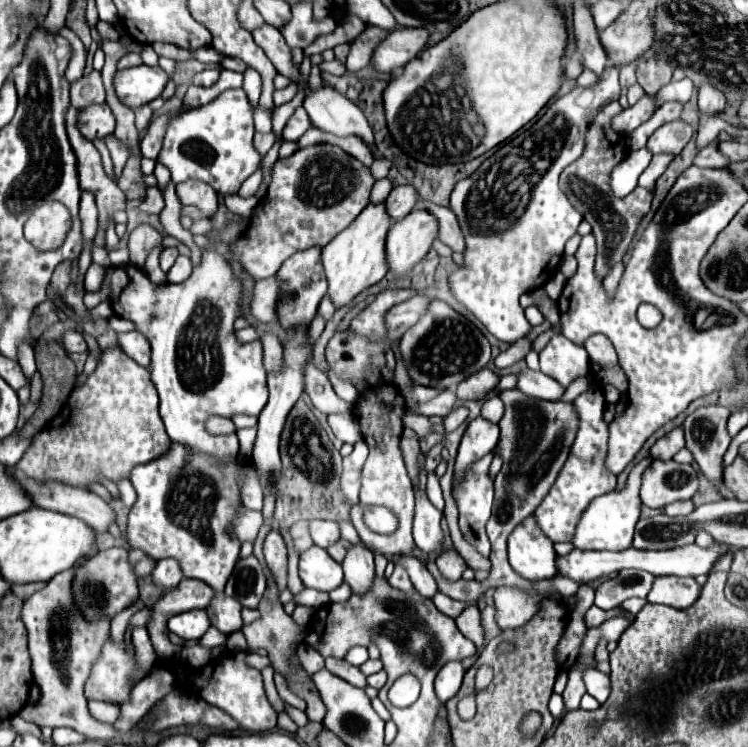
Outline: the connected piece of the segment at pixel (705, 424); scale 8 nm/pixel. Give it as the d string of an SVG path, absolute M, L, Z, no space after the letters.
M720 405L700 407L684 421L686 449L694 455L694 461L698 463L702 475L716 491L722 483L722 457L730 445L730 437L726 431L728 415L730 411Z

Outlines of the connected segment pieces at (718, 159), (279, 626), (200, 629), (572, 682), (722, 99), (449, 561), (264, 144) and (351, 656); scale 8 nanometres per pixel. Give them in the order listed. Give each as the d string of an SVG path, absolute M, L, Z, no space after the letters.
M714 141L714 143L706 145L704 149L700 149L700 153L698 153L698 157L694 157L694 163L692 163L692 165L704 167L704 169L724 169L726 163L730 163L728 157L724 157L724 155L716 149L716 141Z
M272 577L272 579L270 579L270 585L268 585L264 597L262 597L262 603L258 605L260 619L256 619L256 621L250 623L250 625L244 625L242 633L246 635L246 641L248 641L248 649L250 649L250 651L254 651L256 645L264 647L266 653L268 653L268 659L270 659L272 667L274 667L276 671L280 671L282 675L286 675L286 673L288 673L288 655L290 655L290 647L292 647L294 643L298 643L298 641L304 639L304 627L296 625L296 623L292 621L292 617L284 613L282 603L280 603L280 599L278 599L278 593L280 593L280 591L278 591L276 579Z
M194 609L180 615L174 615L168 619L168 629L176 633L180 639L192 639L198 641L208 629L210 629L210 617L206 617L206 611Z
M572 669L572 671L568 673L568 685L566 685L564 693L562 693L566 713L580 709L580 699L582 699L582 695L586 693L584 683L582 683L582 677L580 677L580 671L582 671L582 669Z
M710 83L700 85L700 89L698 89L698 107L700 107L700 111L716 115L716 113L724 111L724 105L726 105L726 95L722 91L718 91Z
M452 549L448 551L442 551L436 559L436 565L438 565L438 571L440 575L446 579L446 581L458 581L462 571L468 567L466 561Z
M256 133L256 135L254 135L254 147L256 147L256 151L258 151L262 157L270 151L270 147L274 145L274 141L276 141L274 133L270 133L270 135L260 135L260 133Z
M352 647L352 649L346 653L344 659L346 659L350 665L360 667L362 663L368 661L368 651L366 651L366 647Z

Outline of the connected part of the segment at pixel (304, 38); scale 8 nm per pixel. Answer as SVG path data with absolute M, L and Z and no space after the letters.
M301 1L292 7L292 19L280 29L290 49L306 49L312 45L318 37L332 33L340 21L334 15L326 15L324 19L314 19L312 4L309 1Z

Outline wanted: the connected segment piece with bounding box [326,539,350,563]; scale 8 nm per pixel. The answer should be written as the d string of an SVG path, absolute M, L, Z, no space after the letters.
M340 539L340 541L336 541L334 545L330 545L326 551L330 553L330 557L334 559L334 561L338 561L338 563L342 563L342 559L344 559L344 555L346 555L346 549L350 547L350 543L348 541L344 541L344 539Z

